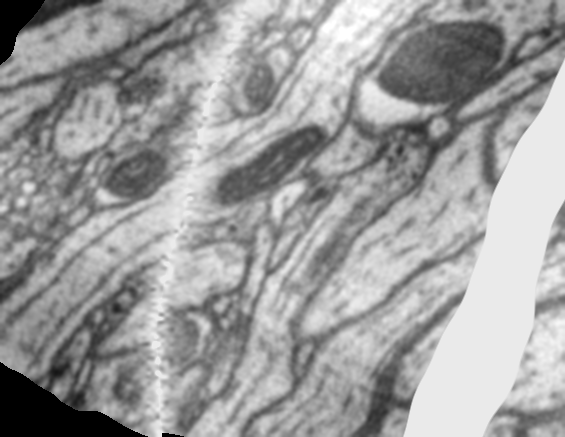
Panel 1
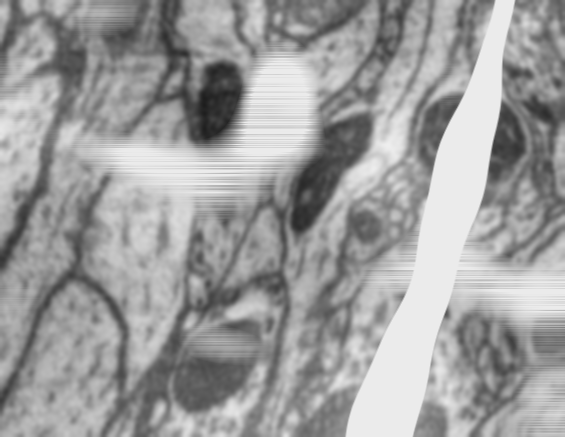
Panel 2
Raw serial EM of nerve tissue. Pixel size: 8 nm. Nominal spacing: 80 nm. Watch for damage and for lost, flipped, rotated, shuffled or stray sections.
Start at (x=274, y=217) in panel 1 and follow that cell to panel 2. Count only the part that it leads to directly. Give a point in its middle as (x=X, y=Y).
(x=283, y=184)

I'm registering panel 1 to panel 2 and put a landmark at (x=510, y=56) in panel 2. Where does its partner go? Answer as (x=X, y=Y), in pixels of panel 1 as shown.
(x=54, y=205)

